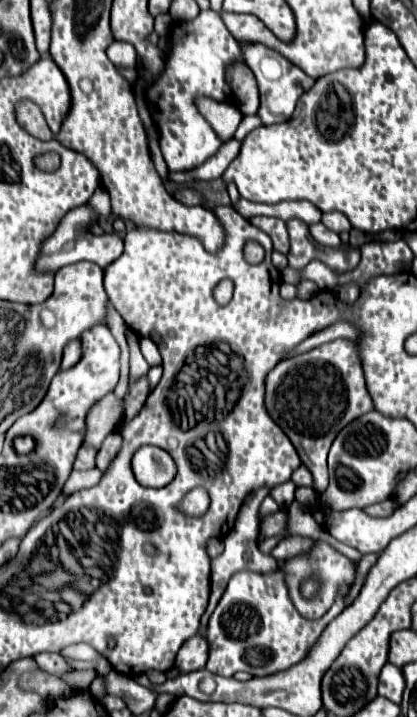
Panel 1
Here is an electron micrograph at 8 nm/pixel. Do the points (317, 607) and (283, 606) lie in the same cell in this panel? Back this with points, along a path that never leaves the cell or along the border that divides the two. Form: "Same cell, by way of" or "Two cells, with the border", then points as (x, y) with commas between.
Two cells, with the border (286, 579), (291, 599), (297, 611), (303, 617), (310, 620), (323, 617), (335, 602), (335, 597), (337, 597), (340, 591)

